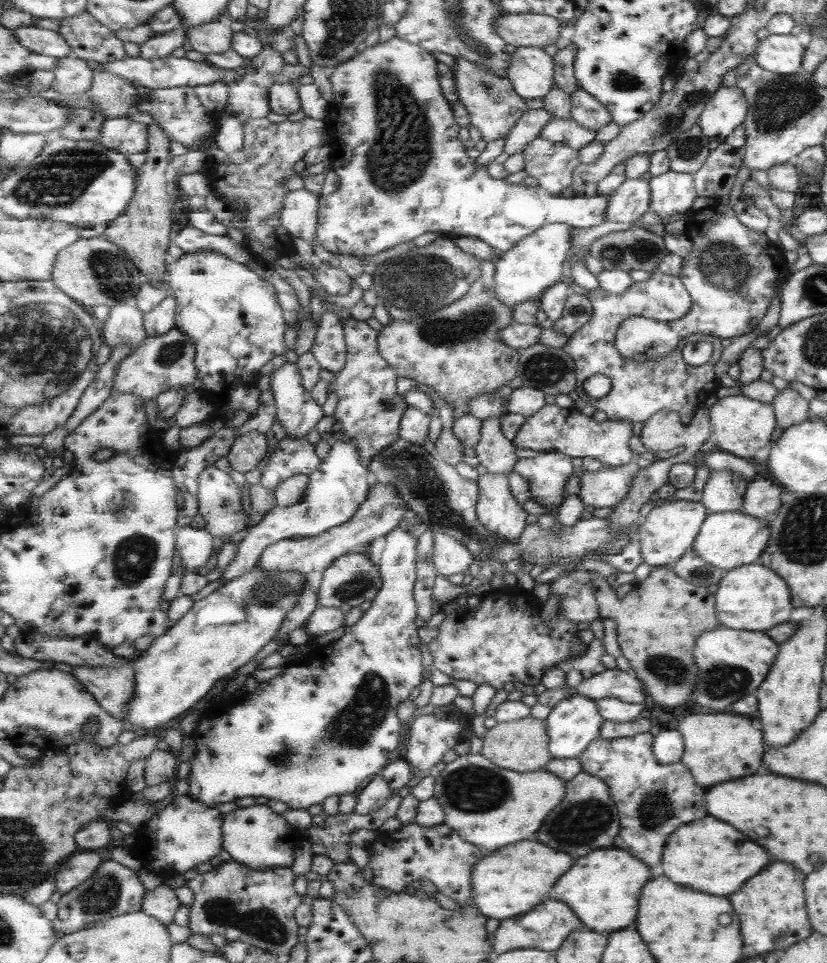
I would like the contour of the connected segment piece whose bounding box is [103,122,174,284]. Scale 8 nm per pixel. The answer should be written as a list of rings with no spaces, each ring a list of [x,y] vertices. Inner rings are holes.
[[[155,122],[147,124],[147,128],[149,128],[149,146],[145,152],[146,161],[137,170],[139,188],[136,188],[136,195],[131,199],[126,214],[107,224],[103,236],[123,248],[127,256],[134,261],[135,267],[146,277],[147,282],[163,284],[170,276],[168,266],[165,266],[165,256],[169,256],[167,248],[173,237],[169,234],[174,234],[171,232],[173,228],[171,207],[174,205],[174,196],[167,193],[167,178],[165,178],[165,172],[172,163],[169,161],[171,137]]]

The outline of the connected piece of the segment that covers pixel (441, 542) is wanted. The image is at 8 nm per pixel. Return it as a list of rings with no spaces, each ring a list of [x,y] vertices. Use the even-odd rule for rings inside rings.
[[[439,531],[433,533],[435,549],[433,563],[438,572],[445,577],[467,572],[475,560],[471,550],[448,534]]]

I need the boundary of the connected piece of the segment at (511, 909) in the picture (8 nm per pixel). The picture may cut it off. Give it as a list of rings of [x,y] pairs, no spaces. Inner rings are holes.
[[[541,842],[511,844],[511,848],[501,848],[485,856],[474,866],[475,895],[472,902],[485,916],[498,921],[523,915],[533,911],[549,896],[559,880],[573,866],[573,856],[561,850],[553,850]]]

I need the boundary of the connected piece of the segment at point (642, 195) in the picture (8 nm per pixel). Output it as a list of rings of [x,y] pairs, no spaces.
[[[626,178],[610,196],[606,216],[609,222],[635,222],[651,210],[650,181]]]

